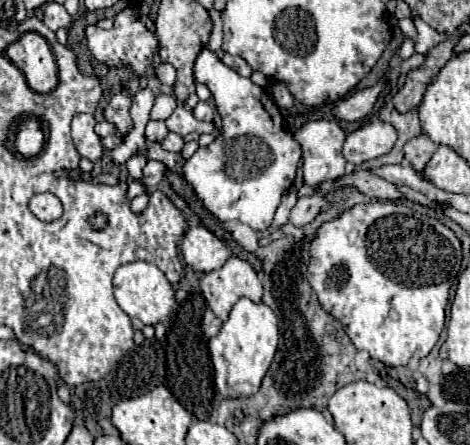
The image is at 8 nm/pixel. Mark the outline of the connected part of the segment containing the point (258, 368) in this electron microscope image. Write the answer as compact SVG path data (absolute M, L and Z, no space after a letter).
M241 298L229 318L223 322L221 332L209 340L209 354L214 368L214 386L223 398L247 398L257 394L265 372L277 350L279 326L275 314L265 304L255 304Z

